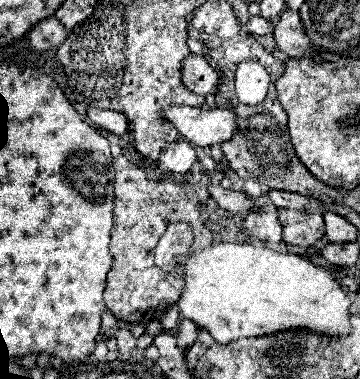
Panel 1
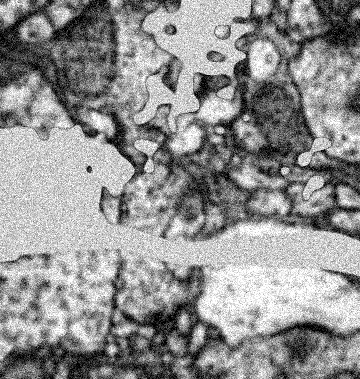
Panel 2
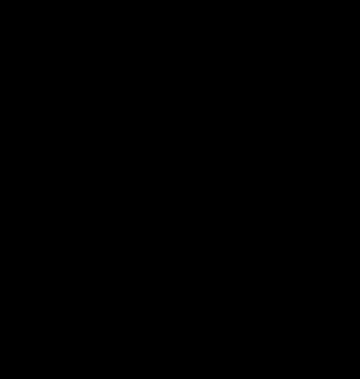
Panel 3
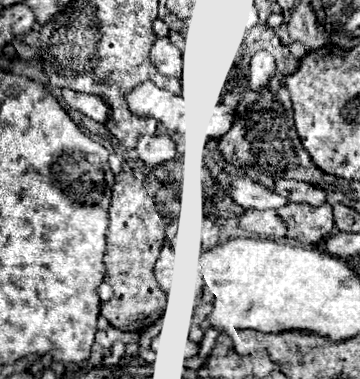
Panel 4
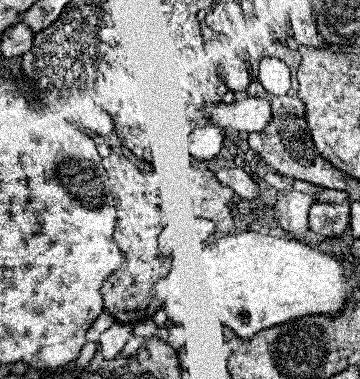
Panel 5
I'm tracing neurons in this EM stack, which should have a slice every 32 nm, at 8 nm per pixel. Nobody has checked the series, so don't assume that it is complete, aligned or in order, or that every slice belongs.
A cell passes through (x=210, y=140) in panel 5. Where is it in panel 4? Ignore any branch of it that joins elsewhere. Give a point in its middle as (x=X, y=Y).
(x=155, y=149)

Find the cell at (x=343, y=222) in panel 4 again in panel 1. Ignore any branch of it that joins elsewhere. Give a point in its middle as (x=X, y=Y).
(x=337, y=230)

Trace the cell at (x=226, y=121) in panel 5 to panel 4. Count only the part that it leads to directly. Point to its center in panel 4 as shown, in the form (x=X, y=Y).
(x=176, y=114)

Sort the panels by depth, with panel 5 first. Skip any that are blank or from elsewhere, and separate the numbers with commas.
5, 1, 2, 4

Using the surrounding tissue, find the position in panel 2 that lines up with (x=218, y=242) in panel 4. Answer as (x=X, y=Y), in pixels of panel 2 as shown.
(x=223, y=230)

